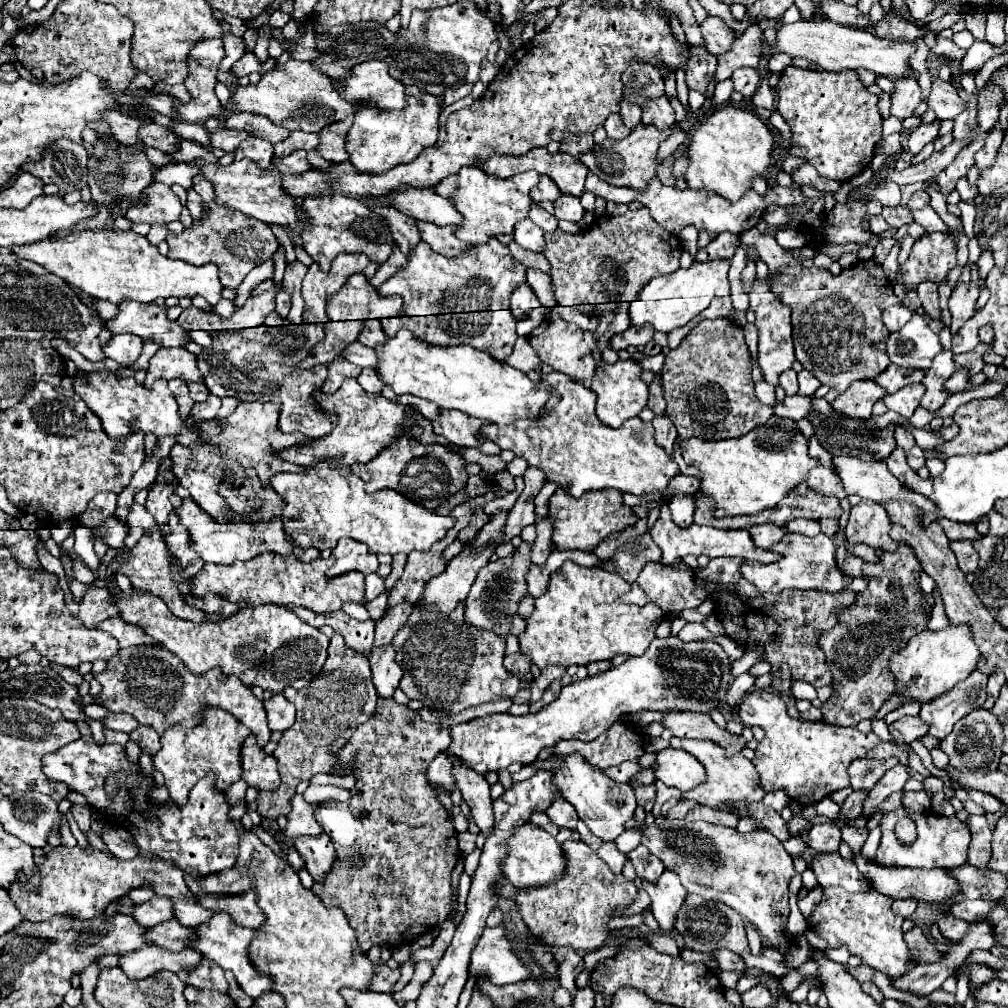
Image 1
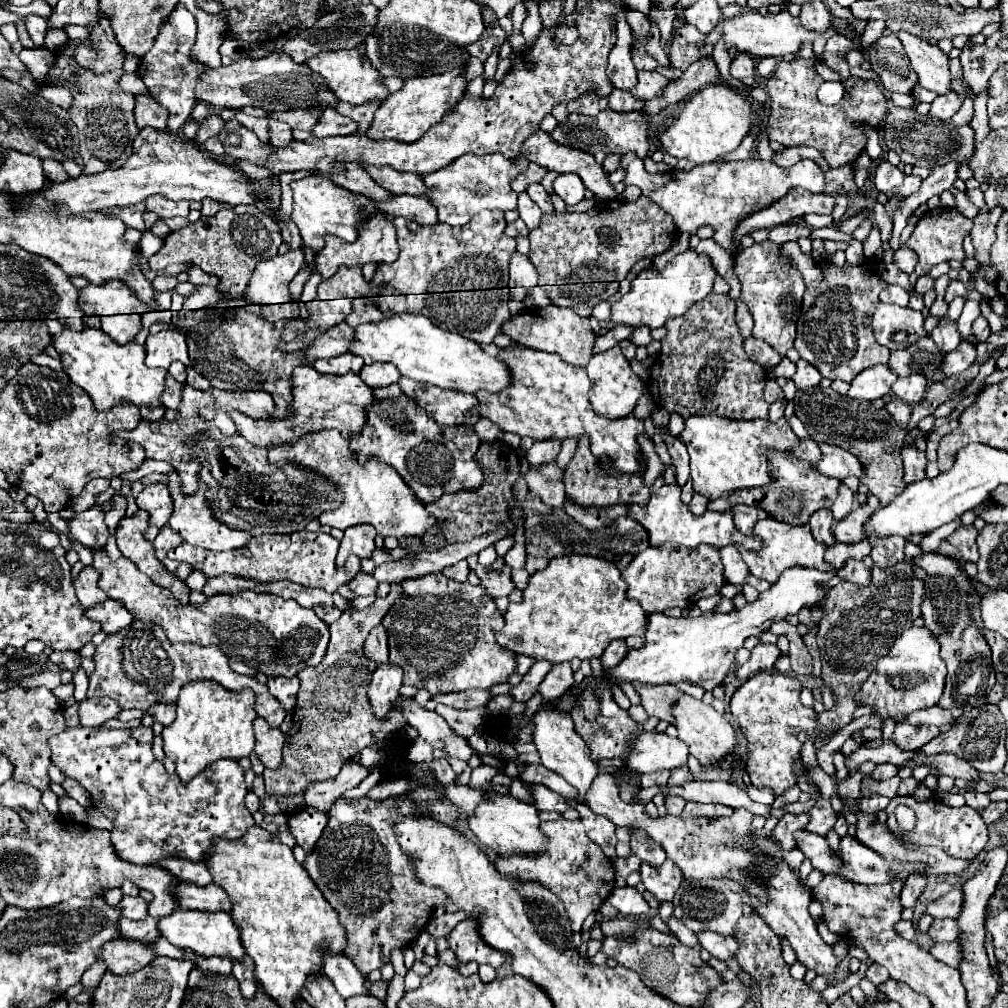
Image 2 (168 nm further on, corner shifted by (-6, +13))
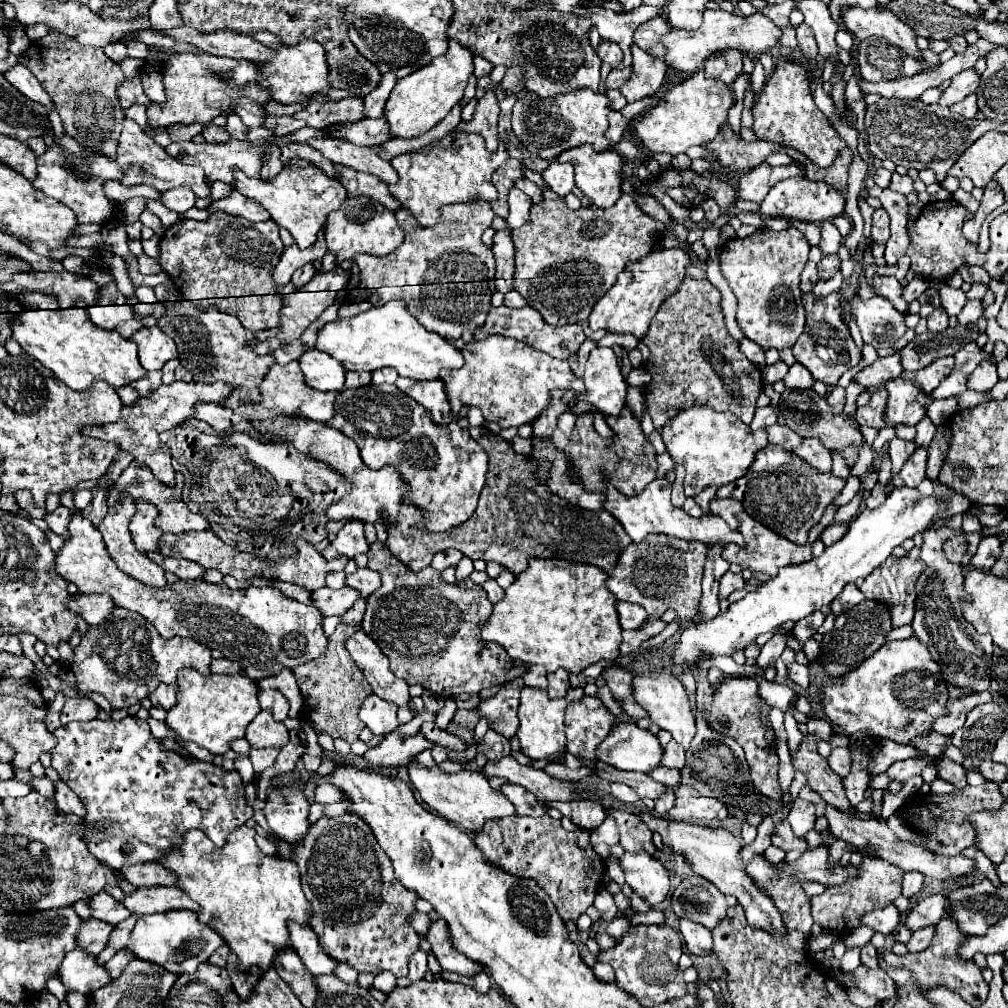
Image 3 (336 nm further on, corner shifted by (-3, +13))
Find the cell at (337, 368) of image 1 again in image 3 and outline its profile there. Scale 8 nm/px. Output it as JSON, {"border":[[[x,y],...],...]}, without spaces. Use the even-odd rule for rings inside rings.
{"border":[[[313,348],[303,354],[299,364],[309,386],[317,390],[343,390],[347,372],[343,370],[343,364],[329,354],[323,354],[321,350]]]}

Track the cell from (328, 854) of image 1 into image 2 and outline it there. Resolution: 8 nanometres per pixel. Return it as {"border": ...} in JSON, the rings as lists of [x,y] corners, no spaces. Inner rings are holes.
{"border":[[[310,806],[288,816],[288,830],[296,838],[298,846],[302,846],[306,852],[314,848],[314,842],[318,842],[326,824],[328,824],[328,814],[318,812],[316,808]]]}

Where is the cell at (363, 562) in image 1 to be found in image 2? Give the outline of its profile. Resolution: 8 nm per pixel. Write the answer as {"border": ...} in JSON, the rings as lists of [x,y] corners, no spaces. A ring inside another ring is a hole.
{"border":[[[370,524],[346,528],[344,530],[344,538],[340,542],[336,564],[342,566],[350,554],[354,554],[358,558],[370,558],[374,548],[376,548],[374,546],[374,536],[376,536],[376,530]]]}

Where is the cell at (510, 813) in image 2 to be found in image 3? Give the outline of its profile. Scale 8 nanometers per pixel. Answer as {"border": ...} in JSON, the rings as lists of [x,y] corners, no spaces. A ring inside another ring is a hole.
{"border":[[[409,766],[409,778],[413,782],[413,786],[419,790],[423,802],[427,802],[431,808],[435,808],[439,812],[439,816],[443,816],[445,820],[453,822],[455,826],[477,834],[479,830],[483,830],[485,822],[495,820],[495,818],[507,818],[507,816],[515,816],[515,806],[511,806],[509,798],[503,796],[501,792],[495,792],[487,778],[483,778],[481,772],[471,772],[471,770],[459,770],[455,774],[447,774],[441,772],[437,766],[433,768],[423,768],[423,766]]]}

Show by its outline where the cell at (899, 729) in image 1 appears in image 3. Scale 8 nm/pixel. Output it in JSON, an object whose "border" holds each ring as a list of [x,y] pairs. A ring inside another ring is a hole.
{"border":[[[988,690],[981,693],[971,694],[967,698],[949,698],[947,700],[947,714],[941,718],[935,718],[933,730],[939,734],[947,734],[961,728],[966,720],[967,712],[979,706],[981,702],[991,702],[993,696]]]}

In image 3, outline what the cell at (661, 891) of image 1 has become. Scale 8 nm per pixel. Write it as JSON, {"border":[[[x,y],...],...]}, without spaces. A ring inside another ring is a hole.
{"border":[[[625,852],[621,858],[625,868],[627,884],[649,904],[661,904],[669,894],[669,868],[649,856],[649,854],[631,854]]]}

